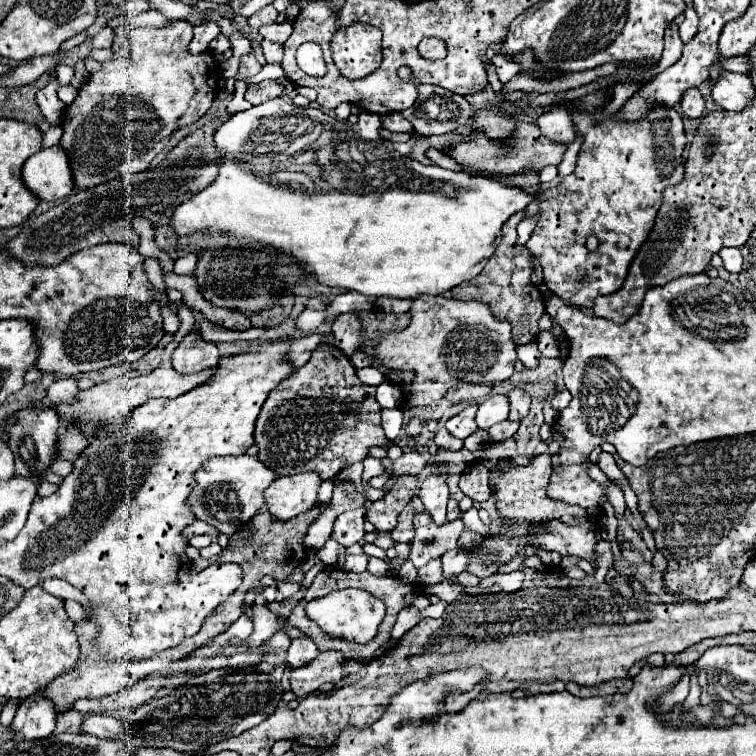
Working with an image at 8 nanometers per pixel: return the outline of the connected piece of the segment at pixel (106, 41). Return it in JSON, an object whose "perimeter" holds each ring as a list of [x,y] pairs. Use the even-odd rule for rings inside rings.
{"perimeter":[[[110,26],[102,28],[94,38],[92,38],[92,44],[94,48],[110,48],[114,42],[114,30]]]}

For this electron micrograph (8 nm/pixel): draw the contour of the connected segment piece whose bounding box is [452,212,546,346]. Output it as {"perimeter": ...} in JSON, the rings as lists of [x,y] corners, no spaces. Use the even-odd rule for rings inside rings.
{"perimeter":[[[524,212],[512,214],[502,228],[502,240],[500,240],[496,252],[488,258],[486,268],[476,278],[452,288],[452,298],[484,302],[494,312],[496,320],[510,322],[512,324],[512,340],[518,346],[526,344],[528,340],[534,340],[538,336],[538,332],[540,332],[538,318],[546,312],[542,292],[536,290],[536,286],[530,280],[530,276],[534,272],[534,264],[532,264],[534,258],[532,258],[530,250],[518,242],[518,234],[516,234],[516,224],[524,216],[526,216]]]}

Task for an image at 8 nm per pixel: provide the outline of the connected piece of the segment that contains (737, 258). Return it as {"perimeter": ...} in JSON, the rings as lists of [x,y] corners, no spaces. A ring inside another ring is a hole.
{"perimeter":[[[722,248],[720,258],[724,260],[724,268],[728,272],[740,272],[742,270],[742,254],[740,248]]]}

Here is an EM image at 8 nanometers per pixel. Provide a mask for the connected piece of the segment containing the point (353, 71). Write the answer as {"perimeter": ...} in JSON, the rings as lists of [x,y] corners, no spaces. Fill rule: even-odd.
{"perimeter":[[[352,24],[338,30],[331,42],[332,59],[343,76],[362,78],[374,72],[382,60],[382,32],[368,24]]]}

